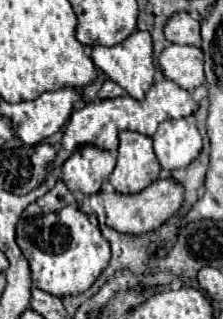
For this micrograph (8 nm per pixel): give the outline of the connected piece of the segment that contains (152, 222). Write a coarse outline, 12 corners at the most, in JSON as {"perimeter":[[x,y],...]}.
{"perimeter":[[155,180],[137,194],[102,190],[77,208],[141,236],[175,216],[183,188]]}

